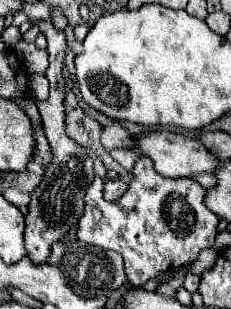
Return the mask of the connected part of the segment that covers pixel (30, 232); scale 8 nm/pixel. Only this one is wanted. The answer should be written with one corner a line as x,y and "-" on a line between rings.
41,21
39,29
47,37
47,43
49,43
47,45
47,51
49,51
47,79
51,83
51,93
49,93
47,101
43,101
43,103
37,101
37,107
39,107
39,113
41,113
41,119
45,125
45,133
49,139
53,159
45,167
45,175
43,175
41,183
31,193
29,213
25,217
25,247
27,247
27,255
31,259
35,259
35,263
45,263
51,253
51,245
77,225
77,221
85,209
85,193
87,193
91,181
95,179
95,173
93,173
93,159
87,155
85,147
77,145
65,131
65,105
63,105
63,99
65,99
63,61
65,61
65,51
67,51
65,33
57,31
49,21

